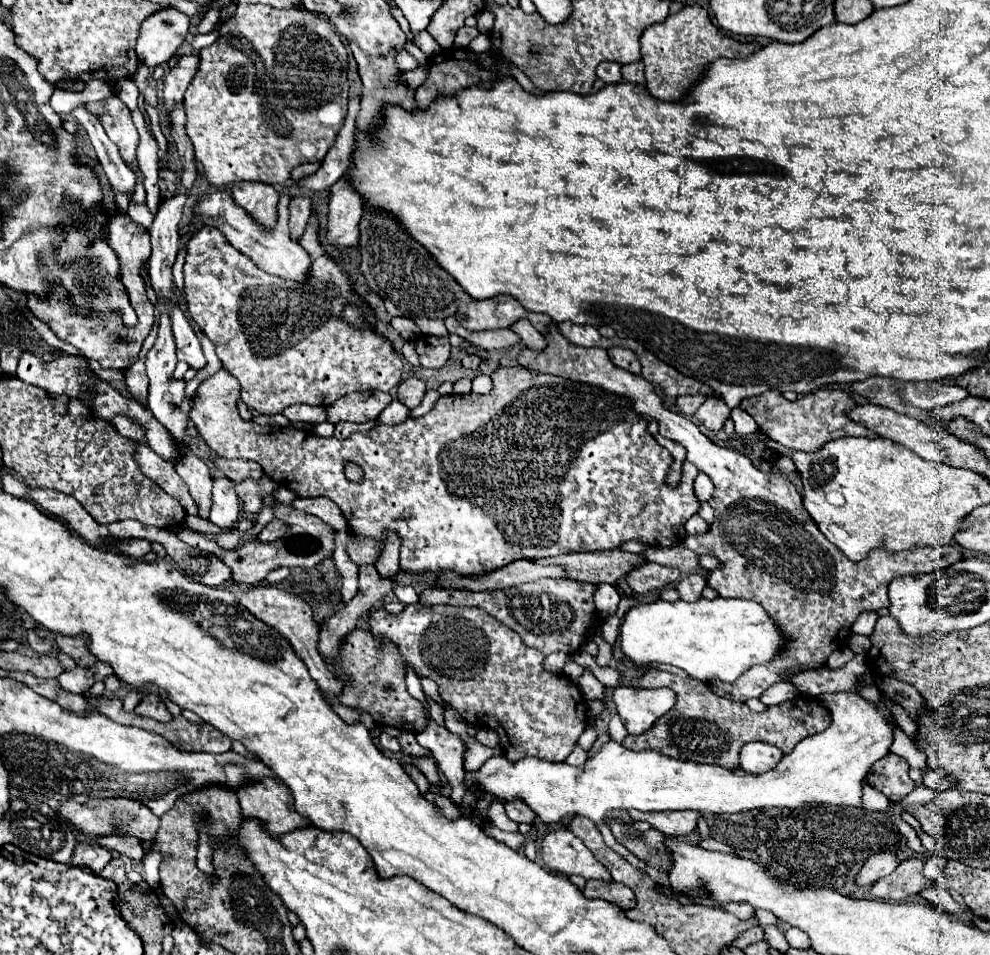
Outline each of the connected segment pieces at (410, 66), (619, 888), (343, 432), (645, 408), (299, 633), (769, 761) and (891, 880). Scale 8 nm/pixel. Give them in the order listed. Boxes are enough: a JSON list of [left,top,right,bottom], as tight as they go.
[[396,50,418,72],[582,880,636,910],[334,422,376,438],[520,328,962,702],[240,586,342,700],[740,742,782,774],[870,858,928,902]]

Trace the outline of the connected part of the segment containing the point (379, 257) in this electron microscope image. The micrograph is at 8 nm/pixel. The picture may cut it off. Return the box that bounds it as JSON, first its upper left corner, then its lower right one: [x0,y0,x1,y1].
[360,210,552,334]

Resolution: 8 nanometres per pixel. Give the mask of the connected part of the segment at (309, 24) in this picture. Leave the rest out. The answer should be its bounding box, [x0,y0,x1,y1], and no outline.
[184,4,348,186]

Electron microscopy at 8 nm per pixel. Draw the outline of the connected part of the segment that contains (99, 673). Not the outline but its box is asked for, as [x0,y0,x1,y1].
[58,660,114,694]

